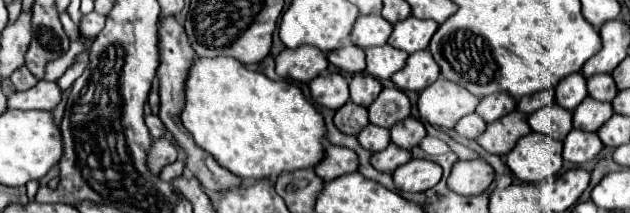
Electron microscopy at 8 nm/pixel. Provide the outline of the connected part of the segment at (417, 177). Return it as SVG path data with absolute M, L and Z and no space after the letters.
M409 160L393 172L395 188L403 192L425 192L441 180L441 166L431 160Z

